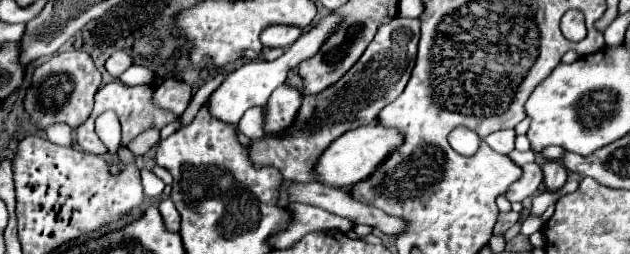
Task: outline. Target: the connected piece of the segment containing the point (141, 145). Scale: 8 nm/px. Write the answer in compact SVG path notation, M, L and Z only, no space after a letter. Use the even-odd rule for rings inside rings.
M146 130L146 132L142 132L138 138L134 138L134 142L130 142L130 150L136 154L136 156L140 156L140 154L146 154L156 142L158 142L158 138L160 138L160 132L158 130Z

